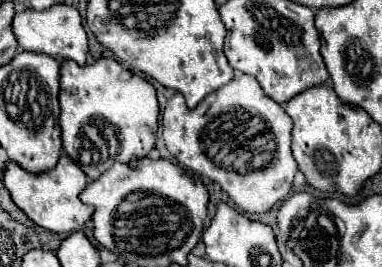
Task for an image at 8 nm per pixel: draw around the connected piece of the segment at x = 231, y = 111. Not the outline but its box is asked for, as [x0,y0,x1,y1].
[163,74,297,214]

